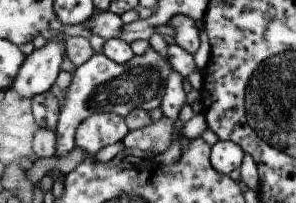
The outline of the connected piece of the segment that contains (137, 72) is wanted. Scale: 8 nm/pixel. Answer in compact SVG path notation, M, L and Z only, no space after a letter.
M151 46L142 55L134 55L122 64L115 63L103 54L94 53L85 63L75 68L65 97L62 97L60 91L56 92L60 101L60 112L54 129L53 156L68 154L76 146L76 127L91 114L107 112L125 117L135 108L147 112L159 107L171 70L168 61Z

